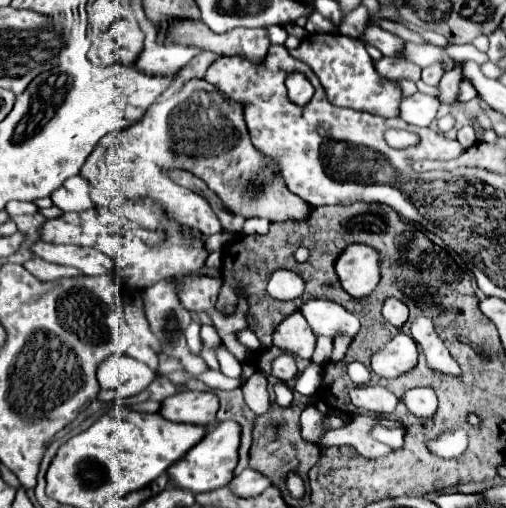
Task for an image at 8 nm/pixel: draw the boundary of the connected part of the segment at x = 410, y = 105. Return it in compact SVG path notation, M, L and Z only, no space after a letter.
M417 92L415 96L403 98L401 118L413 126L431 126L431 122L437 116L439 106L441 106L441 102L437 98L431 98L431 96Z

